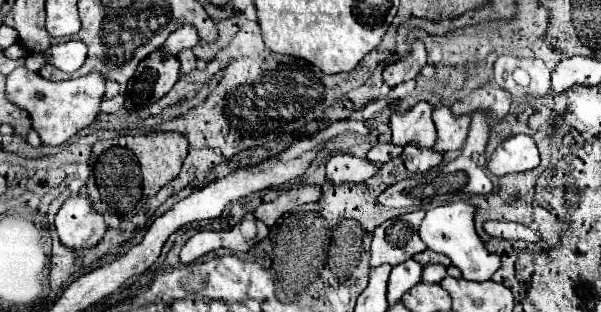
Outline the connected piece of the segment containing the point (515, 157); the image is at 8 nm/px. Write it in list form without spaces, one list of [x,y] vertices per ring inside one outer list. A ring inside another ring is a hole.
[[[525,134],[511,136],[493,154],[487,170],[493,176],[505,176],[511,172],[527,172],[539,166],[539,152],[533,138]]]

